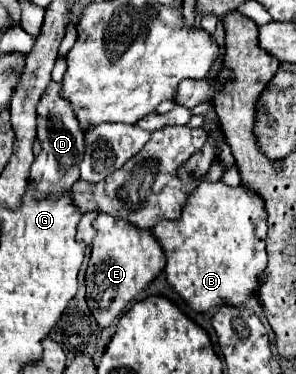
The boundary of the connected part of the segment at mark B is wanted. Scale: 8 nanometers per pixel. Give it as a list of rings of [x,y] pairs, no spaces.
[[[222,179],[216,183],[202,181],[196,191],[190,195],[182,209],[182,217],[174,221],[158,221],[154,225],[154,237],[160,241],[166,253],[166,279],[168,283],[182,295],[182,299],[196,311],[208,311],[220,305],[240,307],[246,303],[256,291],[258,281],[262,279],[262,271],[266,269],[266,207],[262,197],[254,191],[246,189],[246,185],[230,187]]]

